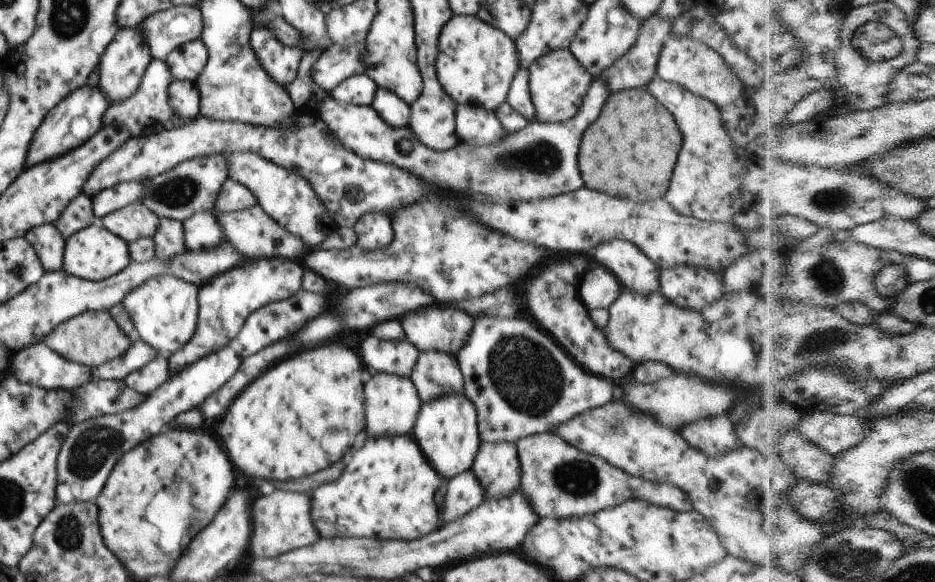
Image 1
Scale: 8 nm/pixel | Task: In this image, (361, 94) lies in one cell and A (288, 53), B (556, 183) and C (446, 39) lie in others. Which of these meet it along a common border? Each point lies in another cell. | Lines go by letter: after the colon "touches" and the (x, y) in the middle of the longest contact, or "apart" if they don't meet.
A: apart
B: touches (347, 103)
C: apart

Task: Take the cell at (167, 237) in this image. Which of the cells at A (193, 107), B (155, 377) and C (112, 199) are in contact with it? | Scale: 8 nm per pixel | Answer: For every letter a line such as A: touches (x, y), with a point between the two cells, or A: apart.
A: apart
B: apart
C: apart

